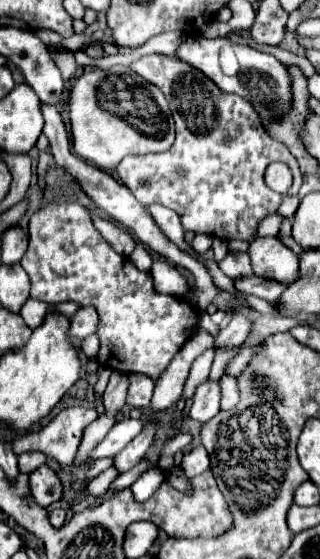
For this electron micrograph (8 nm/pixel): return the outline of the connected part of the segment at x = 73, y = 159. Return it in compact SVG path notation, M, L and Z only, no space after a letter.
M40 103L40 109L42 109L42 117L44 117L44 135L50 139L50 147L52 147L52 153L54 153L56 163L58 163L62 169L66 169L72 177L76 177L76 181L82 185L82 189L86 191L86 195L96 203L96 207L98 207L100 211L104 211L110 219L124 223L124 225L138 237L138 241L142 241L144 245L148 245L148 249L152 249L154 253L158 253L158 255L164 257L164 259L168 259L172 265L178 265L178 267L188 269L188 271L194 275L192 293L196 295L196 299L198 299L198 303L200 303L198 307L200 307L200 311L204 313L204 311L208 309L208 305L212 303L212 299L222 291L222 289L212 281L208 269L206 269L200 261L196 261L194 257L190 257L186 251L182 251L176 243L172 243L172 241L162 233L162 229L156 225L156 221L152 219L152 215L148 215L148 211L144 209L144 205L140 205L140 203L136 201L136 197L130 193L130 189L128 189L126 185L118 183L118 181L116 181L112 175L108 175L106 171L102 171L102 169L98 169L98 167L92 167L92 165L88 165L86 161L82 161L80 157L76 157L74 153L70 153L66 129L64 129L62 117L60 117L60 113L58 113L58 109L56 109L54 105Z

